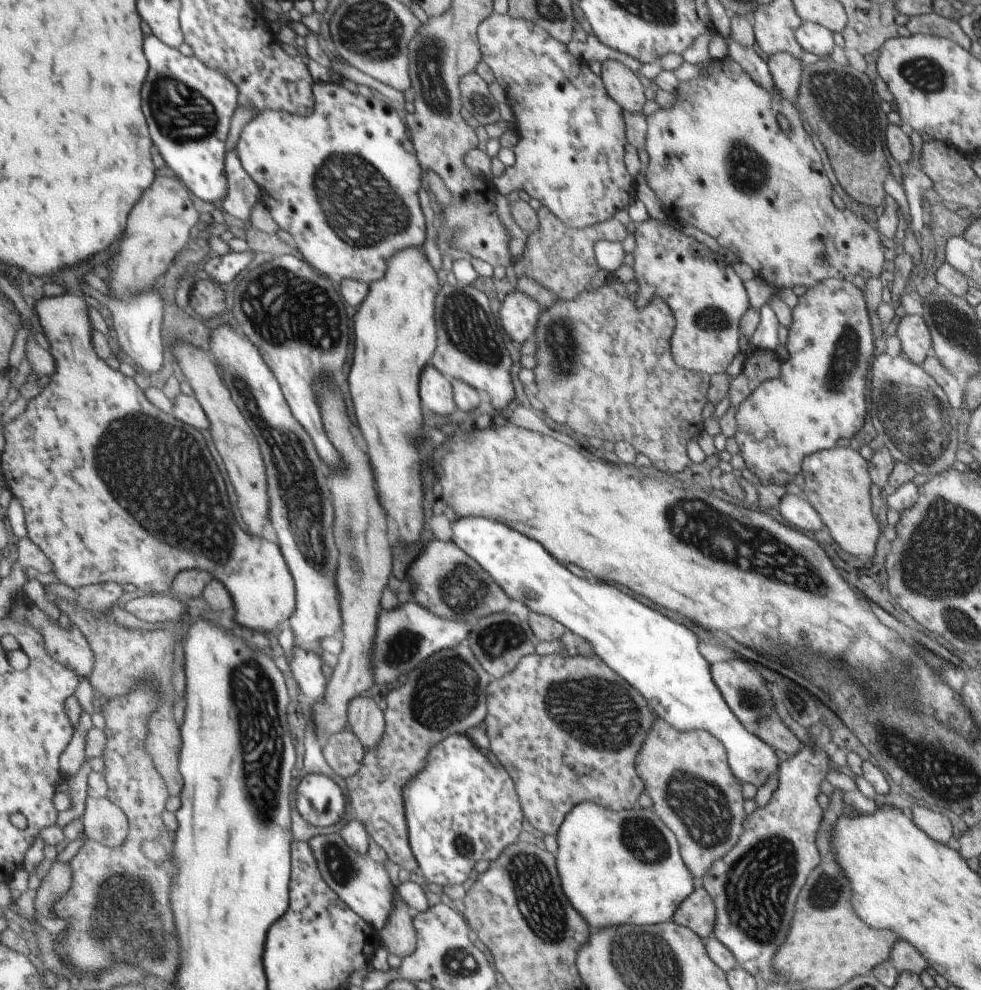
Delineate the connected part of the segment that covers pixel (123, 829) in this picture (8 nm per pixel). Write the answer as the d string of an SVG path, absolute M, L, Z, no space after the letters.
M88 795L82 822L87 839L100 842L112 849L122 847L130 836L128 816L107 796Z

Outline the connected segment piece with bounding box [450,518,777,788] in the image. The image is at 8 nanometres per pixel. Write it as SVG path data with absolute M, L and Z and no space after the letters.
M457 518L456 521L450 524L450 529L452 535L450 539L456 543L458 547L465 554L468 554L477 564L497 583L497 586L501 587L501 590L504 590L504 593L508 595L509 600L517 600L517 602L522 602L529 610L533 613L540 615L545 615L551 617L553 620L560 622L567 630L570 630L577 639L585 639L595 650L595 656L603 661L611 670L617 673L625 682L629 682L631 686L637 686L637 691L643 696L647 704L651 706L653 712L659 716L660 719L663 719L668 725L671 725L673 728L679 729L680 731L688 731L693 729L703 729L706 730L712 737L718 738L723 746L726 748L726 759L730 770L732 773L742 782L748 782L753 784L756 788L759 785L764 785L765 781L768 781L769 777L775 777L776 775L771 775L771 772L775 770L777 766L777 758L775 758L775 752L771 750L771 747L768 743L764 743L760 738L757 738L757 735L749 734L737 717L729 710L729 707L725 702L723 702L723 697L721 693L717 690L717 687L713 684L713 681L710 677L710 672L707 670L707 662L701 658L701 654L697 652L697 638L691 630L687 630L685 626L677 624L677 622L671 622L669 618L661 616L659 612L651 610L651 608L645 608L641 602L637 602L635 598L629 597L627 594L620 592L615 586L601 582L601 584L591 584L585 578L580 578L573 576L567 568L563 568L557 560L553 560L547 552L545 552L544 547L541 548L537 542L525 538L520 532L513 530L512 528L507 528L503 526L500 522L493 522L493 520L485 520L485 518Z

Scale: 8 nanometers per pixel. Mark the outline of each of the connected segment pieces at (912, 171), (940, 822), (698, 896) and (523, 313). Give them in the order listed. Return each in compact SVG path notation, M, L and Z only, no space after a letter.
M908 162L907 171L902 174L902 184L911 217L909 228L912 232L920 232L923 227L922 198L925 191L932 187L932 182L919 167Z
M917 803L912 804L907 813L913 824L924 831L929 838L944 845L945 842L952 840L951 823L945 815L919 806Z
M698 884L697 888L680 902L671 920L692 930L697 936L705 938L713 928L713 918L715 918L715 908L711 897L702 885Z
M513 291L500 305L501 326L509 340L523 344L527 338L534 336L541 313L540 306L534 300L520 292Z

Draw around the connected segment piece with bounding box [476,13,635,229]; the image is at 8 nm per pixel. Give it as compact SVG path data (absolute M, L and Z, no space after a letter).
M493 13L492 17L485 20L476 30L477 38L480 39L481 54L484 63L492 70L494 80L503 88L507 96L507 104L510 106L515 116L513 124L518 135L518 141L511 148L515 156L513 165L505 167L501 175L491 180L494 192L505 196L512 190L523 190L530 198L535 198L539 204L548 208L560 221L569 228L582 229L594 224L610 219L617 210L627 208L627 204L633 198L633 188L631 188L631 175L626 166L623 166L623 144L625 144L626 134L623 134L623 118L621 118L621 107L607 93L602 80L587 67L588 63L582 56L574 55L568 50L566 43L554 39L544 28L537 26L525 19L514 19L509 14Z

